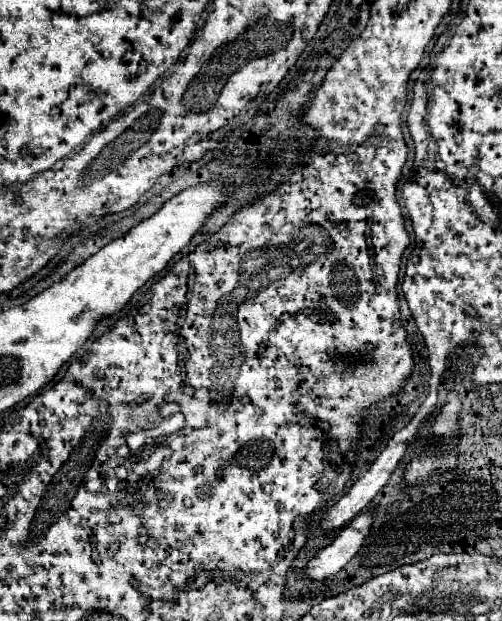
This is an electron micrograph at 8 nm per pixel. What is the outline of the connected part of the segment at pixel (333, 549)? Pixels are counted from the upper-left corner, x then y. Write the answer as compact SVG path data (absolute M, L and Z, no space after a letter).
M367 511L367 513L357 515L353 521L349 521L341 529L341 533L337 533L333 543L329 543L325 549L321 549L317 553L317 557L313 557L307 563L305 575L309 579L321 581L321 579L325 579L329 575L339 573L357 555L357 551L361 549L363 541L369 535L373 519L375 519L373 511Z

